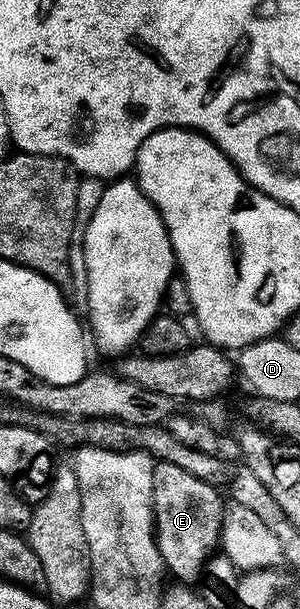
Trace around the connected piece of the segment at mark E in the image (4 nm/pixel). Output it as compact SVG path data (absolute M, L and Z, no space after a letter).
M164 462L158 463L153 470L153 518L155 521L155 539L159 552L165 563L168 575L173 575L174 581L196 585L200 581L205 563L214 555L221 539L221 523L223 501L214 485L199 482L195 474L187 474L187 470L179 470L179 466L171 466Z

